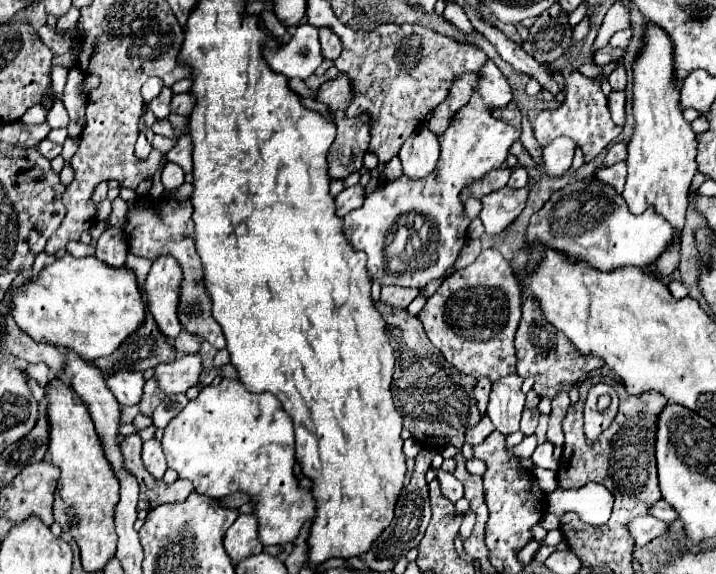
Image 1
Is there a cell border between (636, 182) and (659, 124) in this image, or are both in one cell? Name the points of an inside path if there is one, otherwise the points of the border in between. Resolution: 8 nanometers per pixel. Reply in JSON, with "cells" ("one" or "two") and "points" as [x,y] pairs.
{"cells":"one","points":[[659,154]]}

